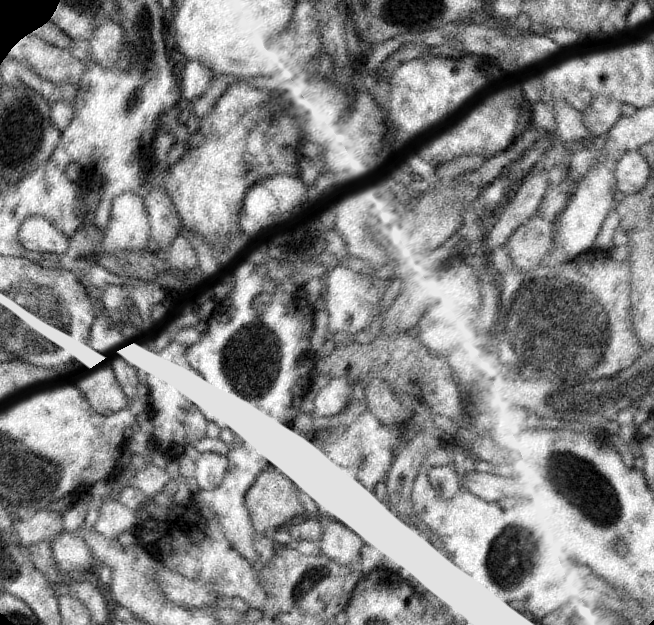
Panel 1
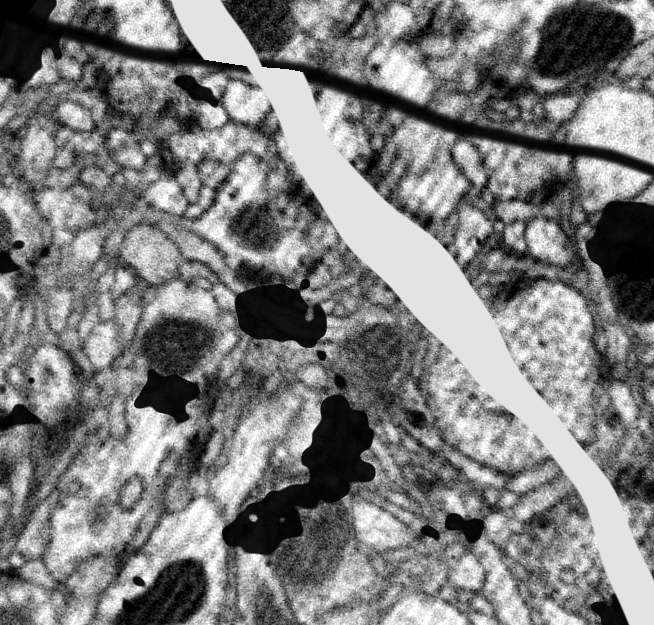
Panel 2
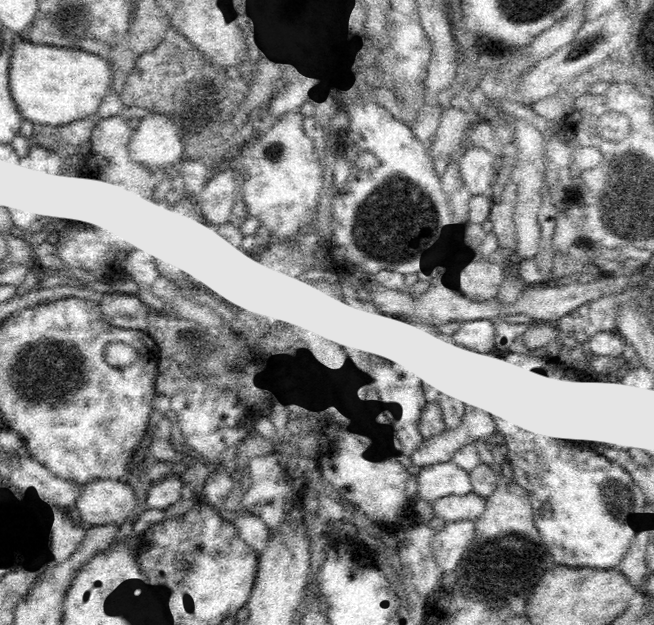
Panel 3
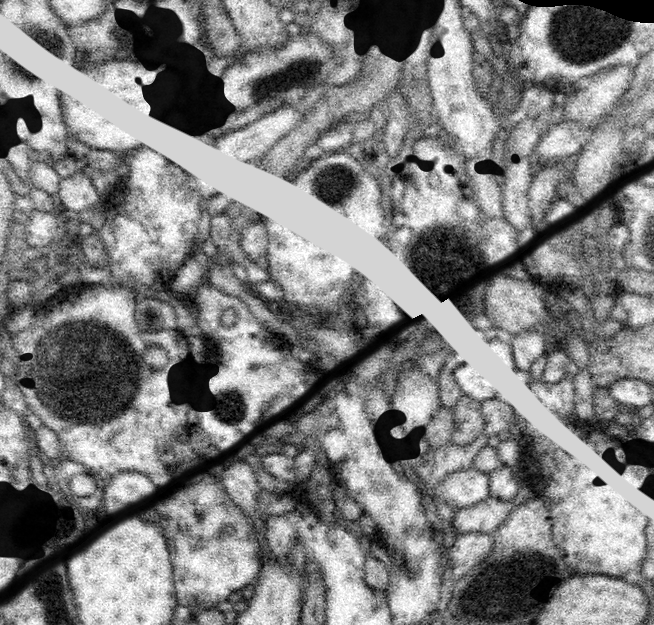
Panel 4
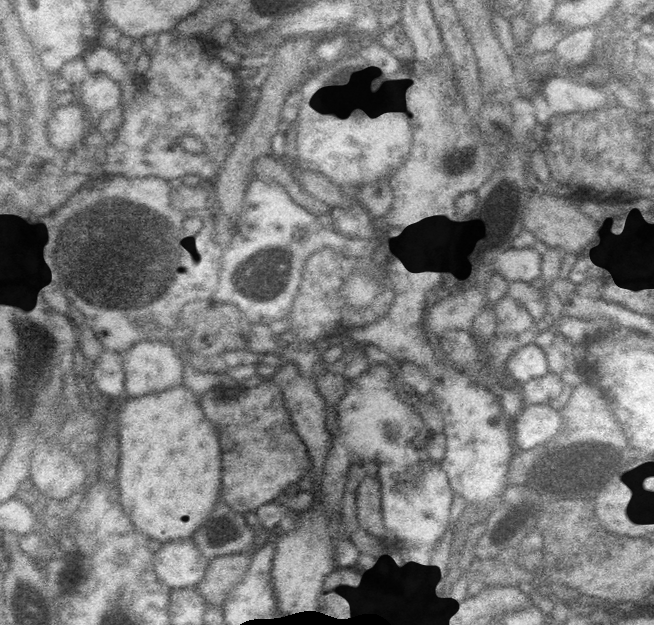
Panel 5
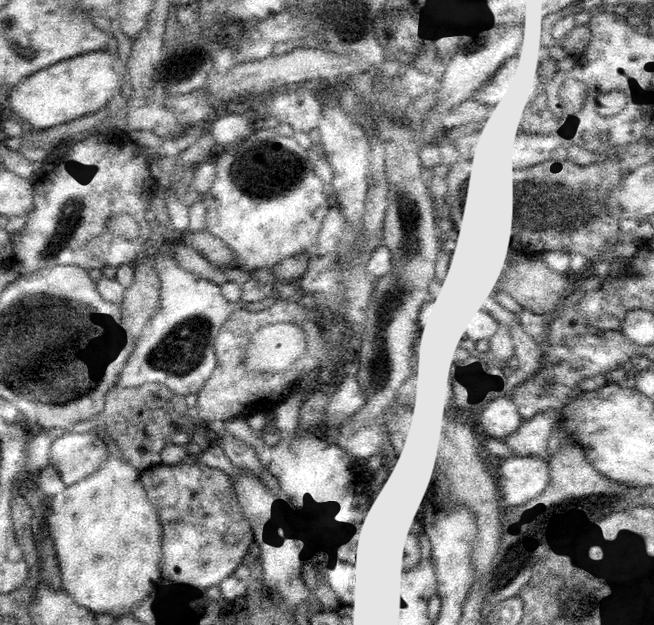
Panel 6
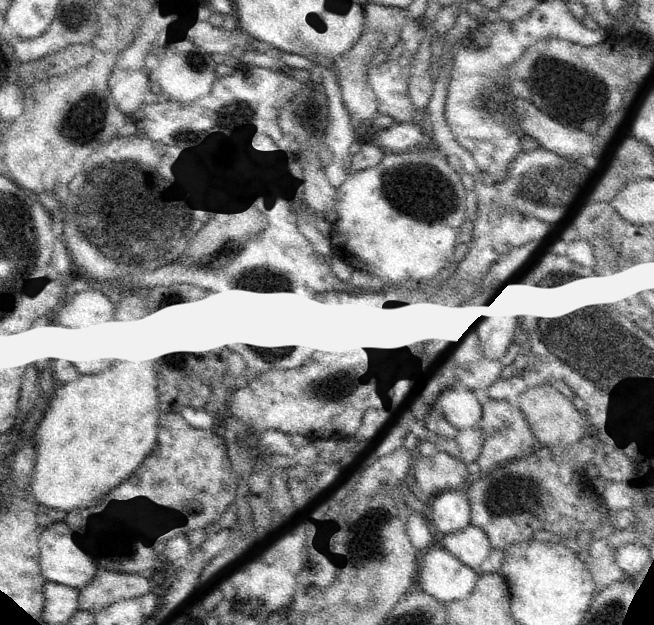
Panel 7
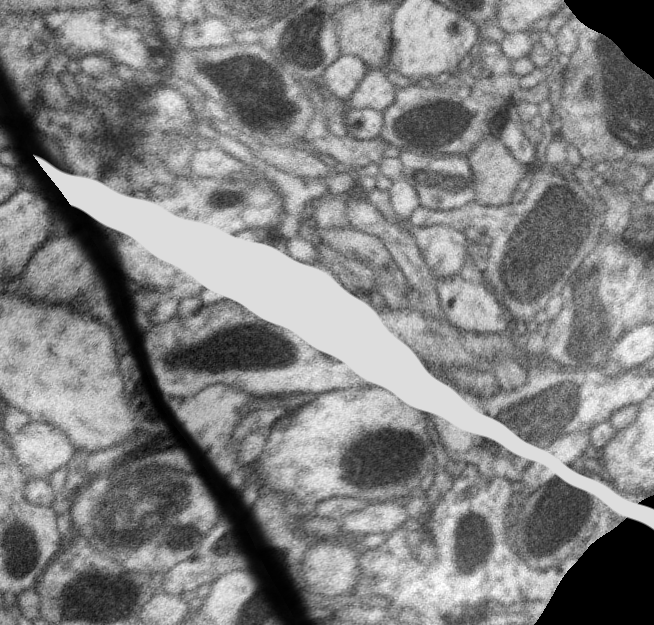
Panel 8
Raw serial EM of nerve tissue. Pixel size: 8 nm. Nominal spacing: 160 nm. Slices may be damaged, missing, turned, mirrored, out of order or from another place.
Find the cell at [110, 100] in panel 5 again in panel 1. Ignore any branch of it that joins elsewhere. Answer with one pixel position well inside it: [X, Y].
[632, 170]

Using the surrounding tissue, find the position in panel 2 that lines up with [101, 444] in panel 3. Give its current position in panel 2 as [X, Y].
[539, 304]

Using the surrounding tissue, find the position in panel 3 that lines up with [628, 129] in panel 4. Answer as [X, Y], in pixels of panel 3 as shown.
[565, 87]

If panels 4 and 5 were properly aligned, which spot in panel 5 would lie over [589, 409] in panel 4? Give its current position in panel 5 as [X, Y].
[624, 305]

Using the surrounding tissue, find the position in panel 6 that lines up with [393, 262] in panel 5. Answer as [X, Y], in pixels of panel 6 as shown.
[305, 325]

